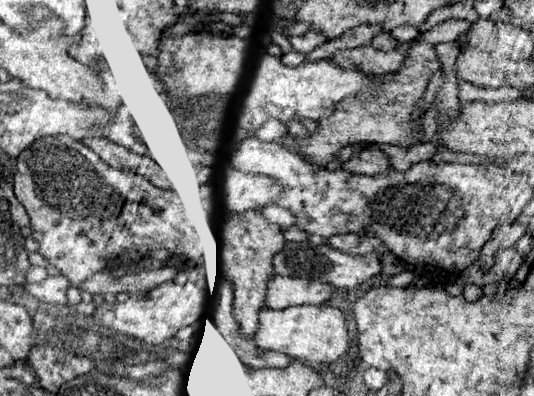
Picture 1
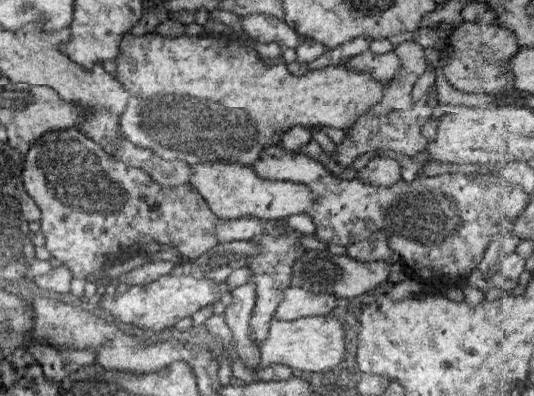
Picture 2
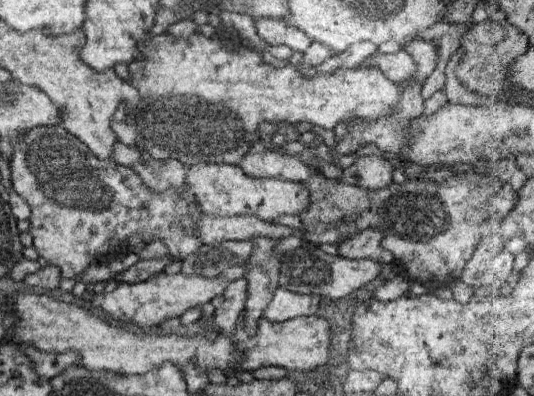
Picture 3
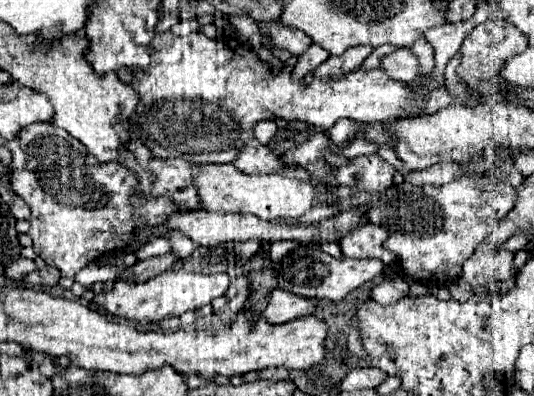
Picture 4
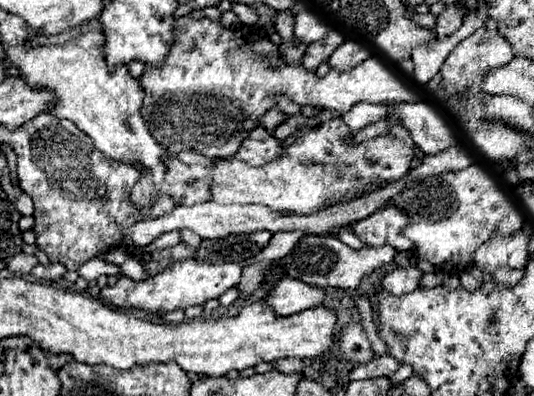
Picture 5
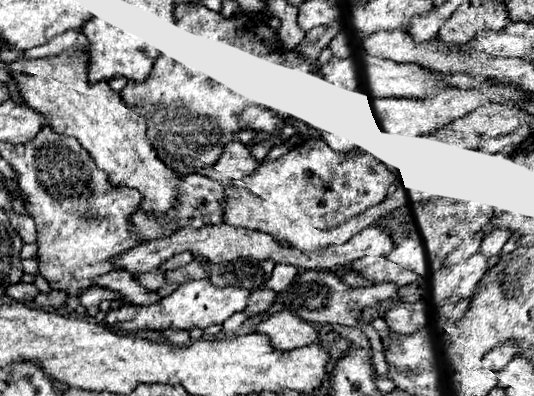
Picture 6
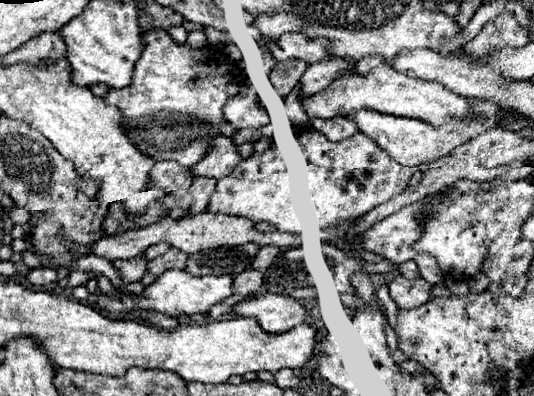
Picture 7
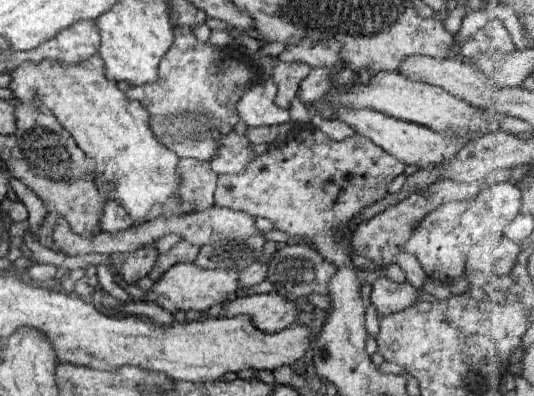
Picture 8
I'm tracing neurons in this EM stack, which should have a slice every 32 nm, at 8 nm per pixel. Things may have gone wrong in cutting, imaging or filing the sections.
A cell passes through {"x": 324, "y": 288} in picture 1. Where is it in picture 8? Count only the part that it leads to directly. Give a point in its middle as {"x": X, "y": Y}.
{"x": 273, "y": 312}

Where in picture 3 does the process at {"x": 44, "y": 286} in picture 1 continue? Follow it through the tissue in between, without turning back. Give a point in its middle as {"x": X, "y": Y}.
{"x": 48, "y": 278}

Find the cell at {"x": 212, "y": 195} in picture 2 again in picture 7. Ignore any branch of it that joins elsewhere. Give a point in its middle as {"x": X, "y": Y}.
{"x": 332, "y": 179}

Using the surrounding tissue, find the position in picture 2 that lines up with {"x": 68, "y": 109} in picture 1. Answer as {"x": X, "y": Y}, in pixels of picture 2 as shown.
{"x": 77, "y": 105}

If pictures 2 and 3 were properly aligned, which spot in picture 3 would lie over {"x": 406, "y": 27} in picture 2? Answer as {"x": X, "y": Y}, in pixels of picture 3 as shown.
{"x": 416, "y": 28}

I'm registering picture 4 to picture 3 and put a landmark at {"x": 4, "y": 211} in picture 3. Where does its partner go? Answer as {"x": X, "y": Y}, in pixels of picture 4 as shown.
{"x": 4, "y": 211}

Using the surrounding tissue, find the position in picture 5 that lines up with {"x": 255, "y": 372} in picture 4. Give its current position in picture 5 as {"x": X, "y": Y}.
{"x": 264, "y": 364}

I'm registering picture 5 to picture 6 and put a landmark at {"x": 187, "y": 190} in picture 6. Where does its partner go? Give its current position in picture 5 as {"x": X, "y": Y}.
{"x": 181, "y": 168}

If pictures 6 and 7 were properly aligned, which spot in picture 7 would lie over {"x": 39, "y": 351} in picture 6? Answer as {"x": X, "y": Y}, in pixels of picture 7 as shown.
{"x": 31, "y": 330}

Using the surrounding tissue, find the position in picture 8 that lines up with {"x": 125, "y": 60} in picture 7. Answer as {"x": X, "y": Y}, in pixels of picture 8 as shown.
{"x": 152, "y": 54}

